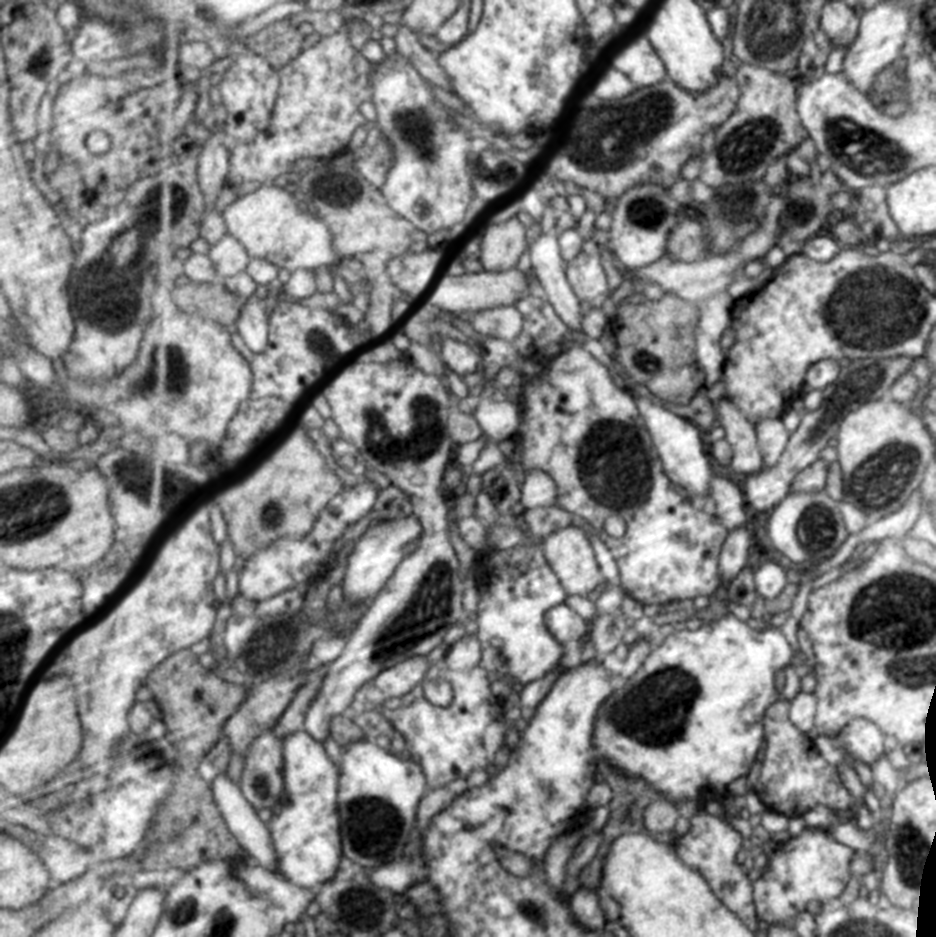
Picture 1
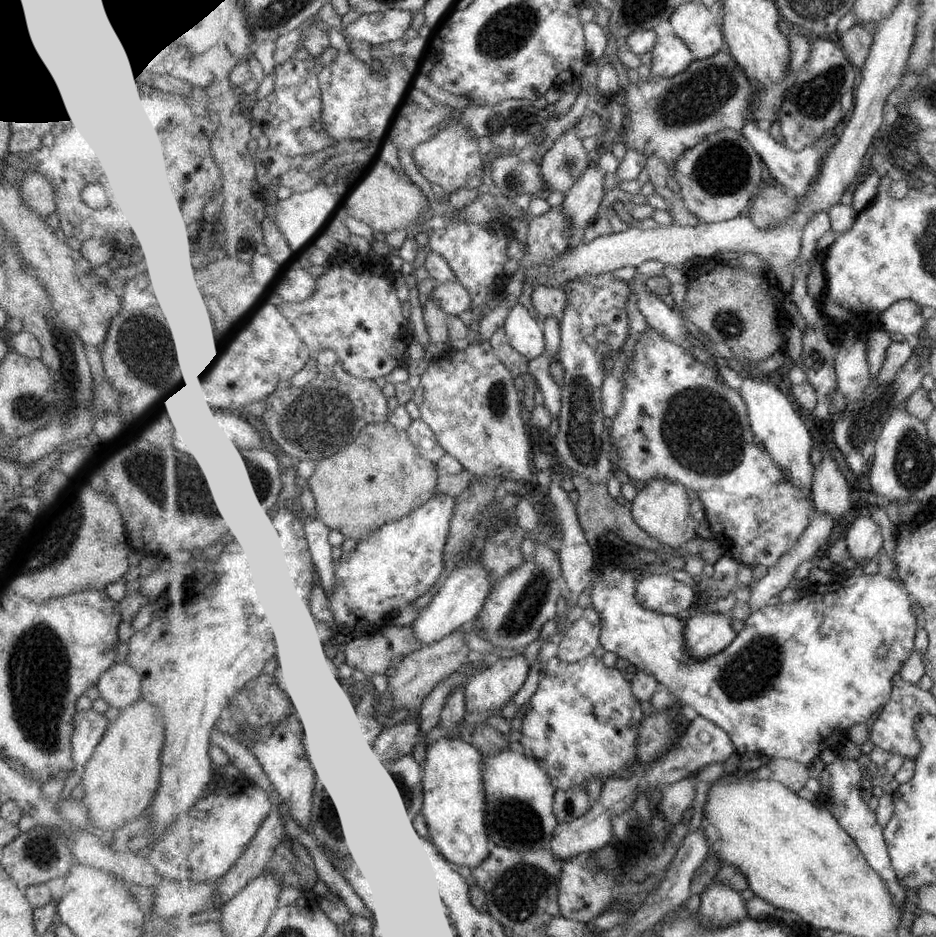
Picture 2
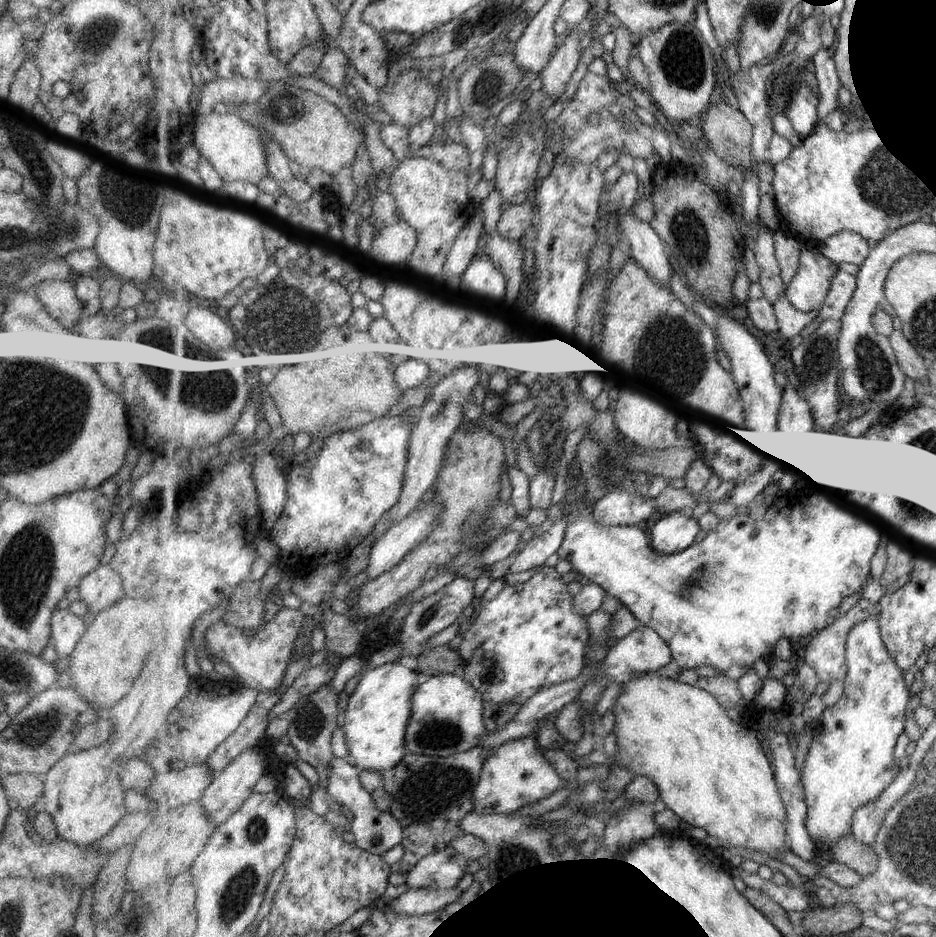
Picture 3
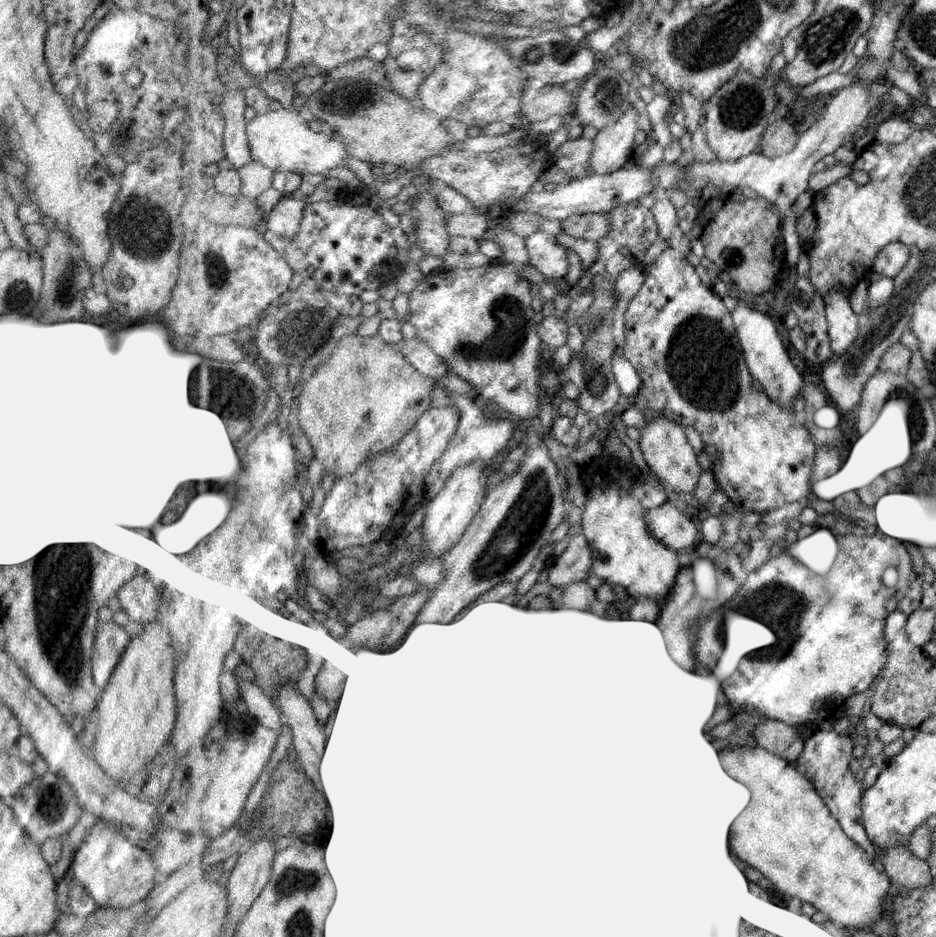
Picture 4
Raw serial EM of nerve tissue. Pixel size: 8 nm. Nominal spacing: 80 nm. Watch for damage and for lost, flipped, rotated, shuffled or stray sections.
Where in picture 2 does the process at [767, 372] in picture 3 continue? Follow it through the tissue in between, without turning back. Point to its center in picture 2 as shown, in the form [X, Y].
[775, 421]

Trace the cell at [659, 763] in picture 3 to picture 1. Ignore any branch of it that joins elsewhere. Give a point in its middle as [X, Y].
[670, 908]

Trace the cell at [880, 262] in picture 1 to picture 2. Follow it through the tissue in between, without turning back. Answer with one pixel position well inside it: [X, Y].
[929, 249]

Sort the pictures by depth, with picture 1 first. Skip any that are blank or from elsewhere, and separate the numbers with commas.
1, 4, 2, 3

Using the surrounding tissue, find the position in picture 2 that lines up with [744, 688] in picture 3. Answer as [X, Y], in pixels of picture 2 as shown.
[812, 771]

